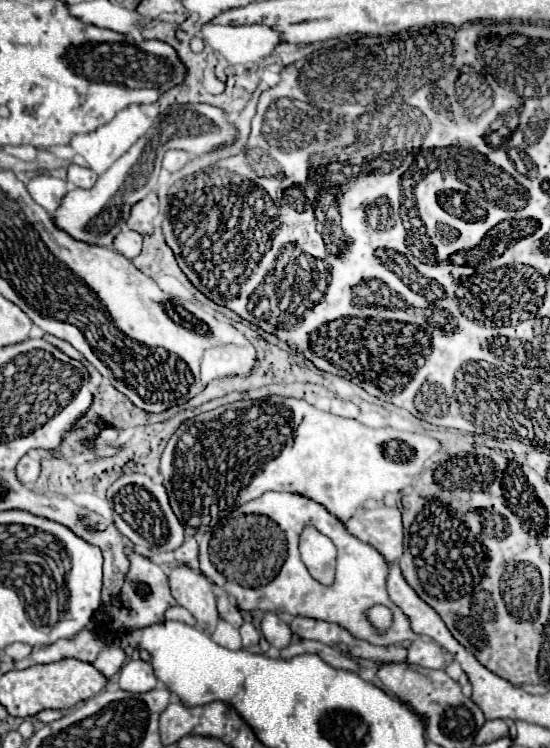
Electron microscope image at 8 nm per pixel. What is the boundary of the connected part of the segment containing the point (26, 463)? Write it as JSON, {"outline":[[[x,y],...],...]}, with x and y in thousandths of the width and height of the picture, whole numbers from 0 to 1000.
{"outline":[[[44,610],[33,623],[29,623],[29,634],[44,647],[62,647],[73,636],[73,615],[58,612],[58,610]]]}

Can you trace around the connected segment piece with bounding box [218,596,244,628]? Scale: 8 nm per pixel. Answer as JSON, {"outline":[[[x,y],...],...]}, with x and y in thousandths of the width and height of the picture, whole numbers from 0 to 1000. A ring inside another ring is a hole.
{"outline":[[[400,797],[396,799],[396,821],[400,821],[400,826],[407,826],[411,832],[418,832],[429,840],[436,840],[440,832],[444,832],[436,816],[415,802],[415,797]]]}

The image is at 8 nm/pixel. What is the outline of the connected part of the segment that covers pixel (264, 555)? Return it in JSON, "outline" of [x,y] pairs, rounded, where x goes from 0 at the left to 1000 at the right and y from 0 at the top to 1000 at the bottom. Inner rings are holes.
{"outline":[[[484,658],[473,666],[418,684],[393,706],[375,711],[364,725],[364,762],[393,783],[425,802],[436,816],[462,818],[520,818],[527,824],[553,824],[589,832],[607,832],[633,842],[644,853],[665,856],[684,864],[731,861],[745,856],[742,888],[771,893],[807,893],[804,866],[745,842],[738,821],[709,802],[702,791],[702,773],[709,757],[698,743],[673,727],[655,725],[647,717],[629,711],[625,701],[604,690],[589,676],[564,666],[524,660],[524,658]],[[571,703],[578,711],[596,717],[615,735],[611,778],[585,783],[575,778],[545,749],[542,725],[553,706]],[[451,786],[473,786],[476,791],[447,791]],[[680,807],[698,807],[716,821],[716,834],[702,848],[687,848],[665,832],[665,816]]]}

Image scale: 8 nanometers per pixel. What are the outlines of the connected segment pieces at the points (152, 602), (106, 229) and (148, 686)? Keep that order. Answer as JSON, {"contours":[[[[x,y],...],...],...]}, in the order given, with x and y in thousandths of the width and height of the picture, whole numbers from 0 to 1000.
{"contours":[[[[240,741],[236,743],[236,765],[229,770],[225,786],[218,789],[218,797],[204,805],[204,810],[193,816],[193,840],[196,850],[222,842],[247,842],[265,840],[276,834],[287,834],[298,829],[302,818],[302,794],[305,794],[305,775],[298,759],[276,754],[262,743]]],[[[313,139],[280,160],[280,168],[178,238],[171,251],[135,251],[113,265],[95,289],[98,299],[127,313],[135,321],[200,332],[207,326],[207,318],[222,307],[222,299],[233,294],[240,275],[284,249],[280,241],[287,235],[291,217],[302,201],[324,198],[353,209],[367,209],[429,190],[433,174],[411,155],[415,152],[407,147],[382,139]]],[[[236,882],[218,896],[218,920],[242,928],[256,928],[284,920],[284,904],[269,885],[262,882]]]]}

